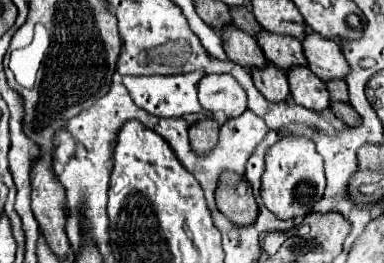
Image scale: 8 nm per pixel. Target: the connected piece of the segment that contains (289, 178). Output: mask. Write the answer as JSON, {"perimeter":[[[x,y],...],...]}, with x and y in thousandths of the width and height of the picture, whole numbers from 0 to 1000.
{"perimeter":[[[732,525],[701,563],[690,593],[690,662],[680,677],[680,753],[721,829],[763,837],[799,821],[820,768],[841,753],[841,715],[841,601],[826,586],[820,548],[805,525]]]}

